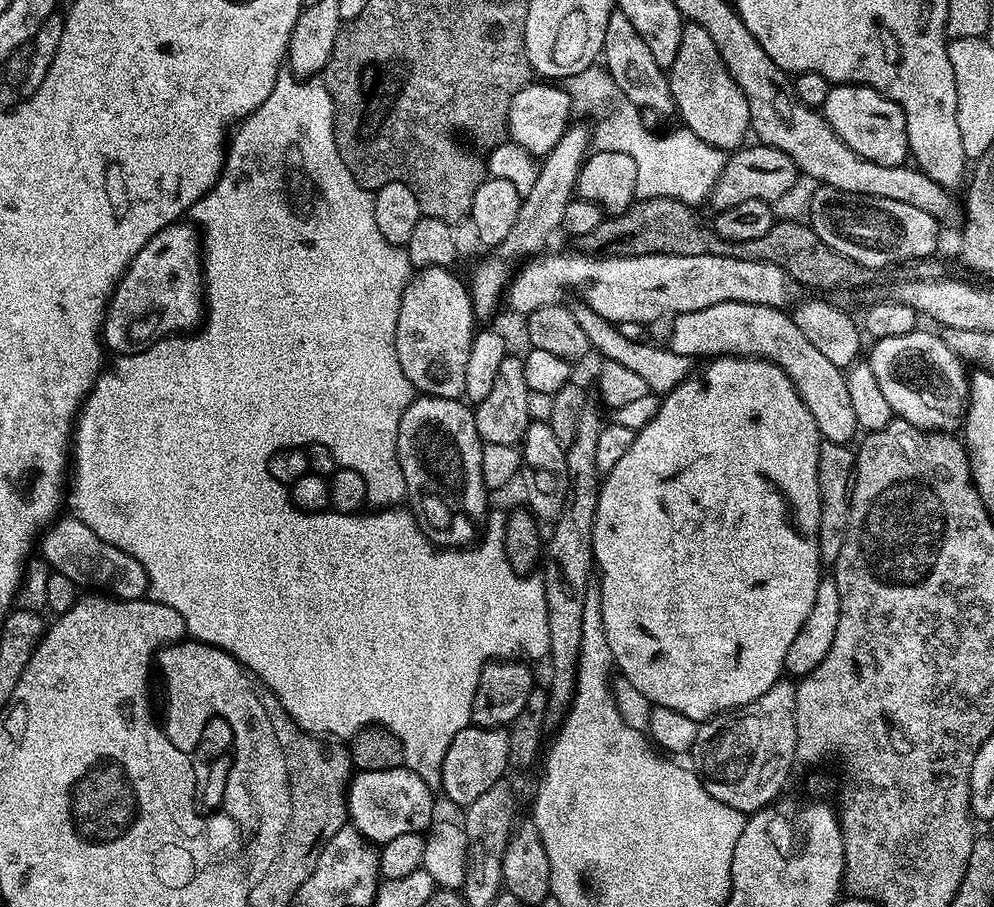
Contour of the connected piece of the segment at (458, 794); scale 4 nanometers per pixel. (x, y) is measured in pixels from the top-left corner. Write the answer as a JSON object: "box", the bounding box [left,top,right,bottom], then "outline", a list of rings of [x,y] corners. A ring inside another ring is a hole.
{"box":[439,726,510,806],"outline":[[[469,726],[454,734],[454,742],[446,750],[446,758],[442,762],[439,787],[456,804],[467,806],[474,798],[482,798],[490,786],[501,783],[505,779],[504,771],[509,771],[508,755],[510,742],[504,728],[478,728]]]}

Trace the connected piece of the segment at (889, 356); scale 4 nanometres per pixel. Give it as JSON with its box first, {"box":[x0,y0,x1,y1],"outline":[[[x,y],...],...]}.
{"box":[866,330,970,433],"outline":[[[917,330],[905,336],[899,336],[898,338],[882,338],[881,340],[875,341],[871,346],[873,347],[872,353],[870,353],[869,356],[867,353],[866,363],[874,370],[874,379],[878,381],[878,386],[882,389],[882,395],[886,397],[886,402],[890,402],[893,413],[895,413],[899,419],[910,422],[919,428],[926,428],[929,432],[955,433],[957,429],[963,425],[964,415],[968,413],[968,382],[970,376],[967,371],[964,373],[964,367],[966,367],[965,361],[957,356],[954,349],[944,341],[943,335],[936,333],[935,336],[932,332]]]}

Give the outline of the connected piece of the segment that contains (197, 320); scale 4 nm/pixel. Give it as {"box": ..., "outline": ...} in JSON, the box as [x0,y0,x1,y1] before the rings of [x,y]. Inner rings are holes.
{"box":[102,223,206,353],"outline":[[[184,223],[167,224],[155,232],[116,283],[104,312],[102,329],[102,344],[109,353],[141,352],[166,336],[191,333],[203,321],[206,285],[202,271],[202,240],[191,223]]]}

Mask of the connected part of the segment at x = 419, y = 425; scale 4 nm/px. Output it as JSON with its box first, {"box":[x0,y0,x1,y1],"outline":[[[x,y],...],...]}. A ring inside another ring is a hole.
{"box":[396,394,490,548],"outline":[[[420,394],[404,409],[402,422],[398,426],[396,453],[402,466],[402,474],[406,478],[406,500],[418,526],[424,531],[425,538],[439,547],[459,548],[471,545],[478,536],[476,523],[479,520],[481,523],[490,511],[490,490],[482,482],[484,445],[478,434],[475,411],[463,399],[451,400]]]}

